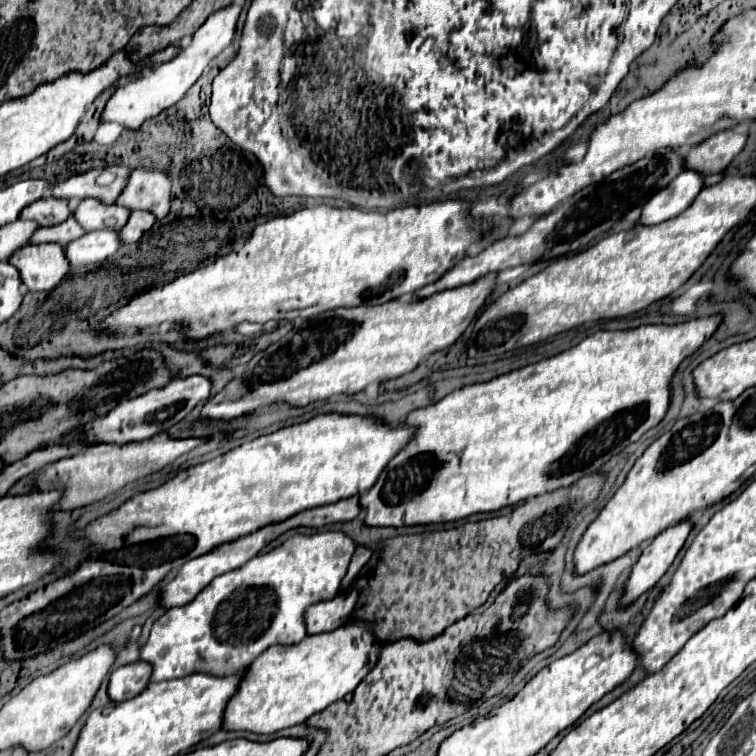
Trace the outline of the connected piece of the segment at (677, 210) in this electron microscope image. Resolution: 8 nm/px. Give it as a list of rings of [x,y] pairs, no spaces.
[[[683,170],[665,190],[657,192],[643,208],[641,224],[659,224],[681,214],[703,188],[705,176],[695,170]]]

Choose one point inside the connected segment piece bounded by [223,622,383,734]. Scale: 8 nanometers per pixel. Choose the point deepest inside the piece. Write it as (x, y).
(283, 687)

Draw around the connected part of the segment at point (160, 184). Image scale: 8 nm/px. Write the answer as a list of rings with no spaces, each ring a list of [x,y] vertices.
[[[137,168],[129,174],[129,182],[115,204],[129,210],[147,210],[161,220],[169,212],[169,198],[171,182],[163,172]]]

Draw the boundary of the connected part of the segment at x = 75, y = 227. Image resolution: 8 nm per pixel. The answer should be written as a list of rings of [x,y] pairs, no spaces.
[[[69,216],[65,222],[57,224],[57,226],[49,226],[49,228],[37,228],[33,232],[31,242],[33,244],[43,244],[43,242],[55,242],[65,246],[67,242],[81,238],[81,234],[85,234],[85,230],[77,224],[77,220],[73,216]]]

